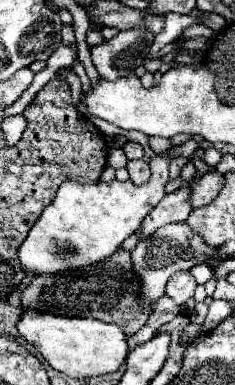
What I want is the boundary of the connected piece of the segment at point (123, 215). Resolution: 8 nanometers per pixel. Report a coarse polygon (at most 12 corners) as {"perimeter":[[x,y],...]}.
{"perimeter":[[174,156],[129,179],[62,182],[18,248],[30,276],[110,258],[162,200]]}

